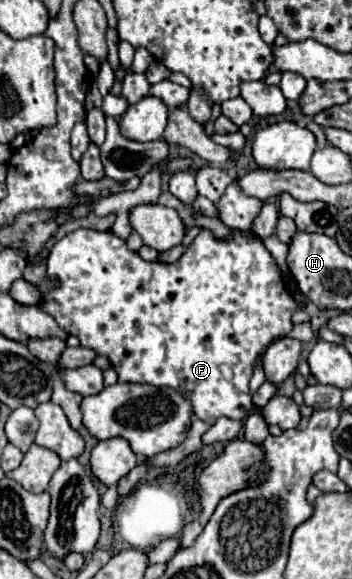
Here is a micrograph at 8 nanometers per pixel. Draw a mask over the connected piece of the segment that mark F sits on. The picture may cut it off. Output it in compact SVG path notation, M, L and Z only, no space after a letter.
M80 228L80 230L74 230L74 232L66 234L50 250L50 256L46 260L46 280L52 280L52 278L58 280L58 286L50 288L42 296L40 308L46 314L50 314L64 332L76 336L82 346L92 348L100 356L106 356L110 360L112 368L118 374L118 382L146 382L146 384L152 384L152 386L170 386L170 388L174 388L178 392L184 392L188 398L192 398L192 406L194 406L196 418L200 418L200 420L204 420L208 424L214 424L222 416L232 418L232 420L244 420L248 416L248 412L252 410L252 398L250 398L250 392L248 392L248 382L252 378L254 366L258 362L262 362L262 354L264 354L266 346L270 346L270 342L274 338L288 336L292 332L292 326L294 326L292 324L292 314L296 310L296 302L286 292L280 268L274 262L274 258L270 256L270 252L256 238L248 240L248 238L236 236L232 240L216 240L212 236L212 232L206 230L206 228L202 228L202 232L196 236L196 240L188 246L188 252L174 264L142 260L136 252L132 252L126 246L126 240L118 238L112 230L100 232L100 230Z

